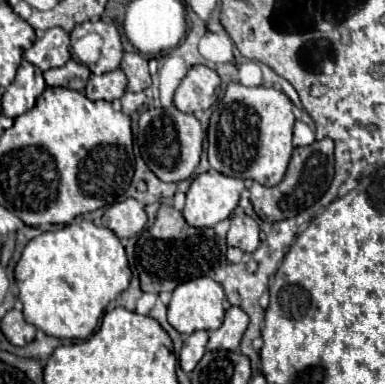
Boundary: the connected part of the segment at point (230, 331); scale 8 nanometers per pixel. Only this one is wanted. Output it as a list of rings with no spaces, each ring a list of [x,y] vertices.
[[[232,305],[226,309],[222,327],[210,333],[210,341],[206,347],[210,351],[216,351],[216,349],[236,351],[240,347],[244,333],[246,333],[246,327],[248,327],[248,315],[240,307]]]

